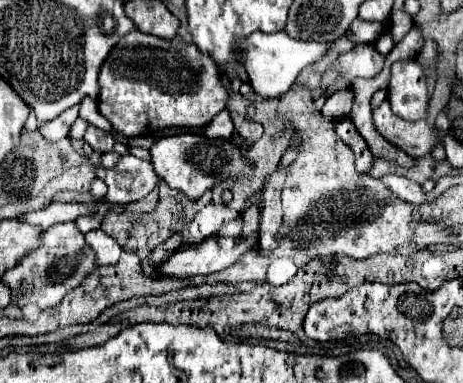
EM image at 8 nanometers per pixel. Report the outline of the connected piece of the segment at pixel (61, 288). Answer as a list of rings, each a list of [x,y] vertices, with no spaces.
[[[60,223],[42,231],[40,247],[26,253],[12,269],[8,269],[2,281],[10,285],[14,305],[24,307],[38,303],[38,309],[46,309],[58,305],[62,295],[66,295],[66,291],[72,287],[78,287],[78,283],[82,283],[90,271],[94,271],[94,253],[86,245],[84,235],[76,229],[74,223]]]

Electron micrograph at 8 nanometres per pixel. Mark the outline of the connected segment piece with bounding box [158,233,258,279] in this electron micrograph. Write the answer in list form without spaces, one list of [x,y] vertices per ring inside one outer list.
[[[258,233],[250,237],[210,237],[202,243],[194,243],[174,251],[158,271],[164,277],[192,277],[192,275],[210,275],[234,265],[242,253],[250,251],[258,241]]]

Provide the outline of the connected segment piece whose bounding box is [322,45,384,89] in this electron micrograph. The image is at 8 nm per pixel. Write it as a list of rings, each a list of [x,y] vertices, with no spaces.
[[[354,45],[352,51],[340,55],[340,59],[324,73],[322,85],[330,89],[338,73],[344,73],[350,83],[358,77],[376,77],[382,71],[382,67],[384,55],[380,55],[374,45]]]

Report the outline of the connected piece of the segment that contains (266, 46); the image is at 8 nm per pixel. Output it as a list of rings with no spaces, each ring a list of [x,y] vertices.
[[[256,31],[254,35],[240,39],[236,45],[236,51],[242,51],[240,63],[246,69],[252,91],[266,97],[266,99],[270,99],[270,97],[274,99],[290,89],[290,85],[296,81],[298,73],[306,65],[320,61],[326,55],[328,47],[330,47],[328,43],[302,43],[298,39],[290,39],[284,31],[280,31],[280,33]]]

